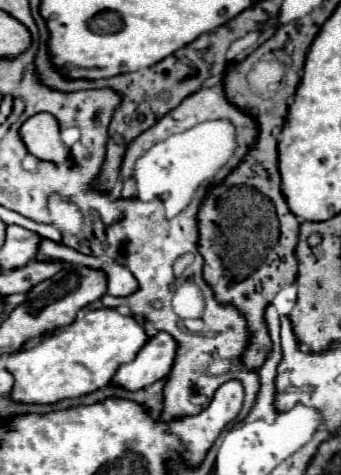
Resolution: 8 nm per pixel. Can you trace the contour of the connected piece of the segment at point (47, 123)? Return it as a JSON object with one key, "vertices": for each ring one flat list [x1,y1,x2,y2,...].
{"vertices":[[36,113,28,117,18,135,26,145,28,153,40,161,50,161,56,167,74,167,74,157,70,145,66,145,60,137,60,125,50,113]]}

